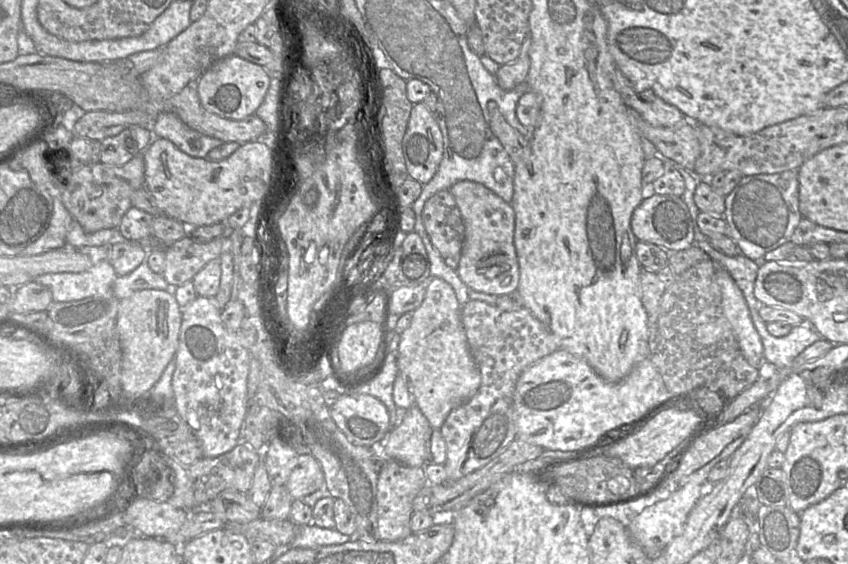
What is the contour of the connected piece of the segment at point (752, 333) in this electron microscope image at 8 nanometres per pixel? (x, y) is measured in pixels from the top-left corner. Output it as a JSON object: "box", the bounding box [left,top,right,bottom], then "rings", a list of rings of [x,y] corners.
{"box":[717,265,764,368],"rings":[[[718,265],[717,282],[722,293],[723,313],[732,327],[740,351],[751,366],[758,368],[764,361],[763,343],[753,324],[743,293],[729,272]]]}

